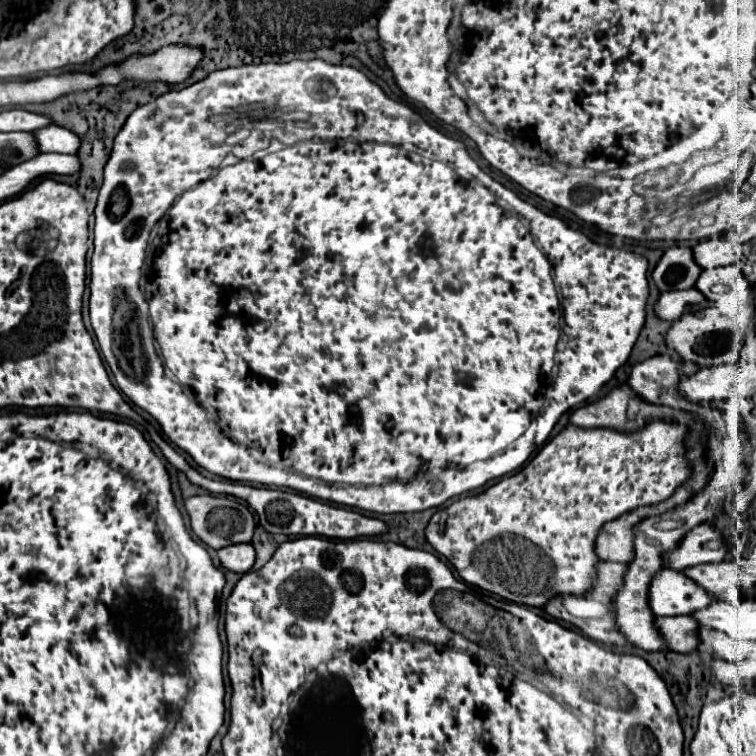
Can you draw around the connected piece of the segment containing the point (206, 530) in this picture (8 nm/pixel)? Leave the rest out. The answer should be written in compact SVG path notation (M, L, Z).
M195 495L185 501L185 511L193 533L209 547L221 549L235 543L249 543L253 537L253 515L249 507L235 497L215 497L215 495Z

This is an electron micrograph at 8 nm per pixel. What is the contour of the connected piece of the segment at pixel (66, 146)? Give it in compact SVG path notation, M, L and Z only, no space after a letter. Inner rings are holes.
M41 127L33 131L35 143L39 143L39 153L69 153L75 155L79 149L79 137L65 127Z

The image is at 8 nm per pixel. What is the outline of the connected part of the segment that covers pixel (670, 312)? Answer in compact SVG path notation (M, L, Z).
M685 289L685 291L669 291L669 293L661 293L657 305L655 305L655 313L659 319L663 321L675 321L683 315L683 311L689 305L697 305L703 301L703 295L699 291L693 289Z

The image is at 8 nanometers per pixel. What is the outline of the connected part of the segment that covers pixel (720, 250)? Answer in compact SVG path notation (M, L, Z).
M721 235L699 241L693 247L693 259L701 269L711 269L711 267L723 267L723 265L737 263L737 255L733 251L733 245L727 239L723 239Z

